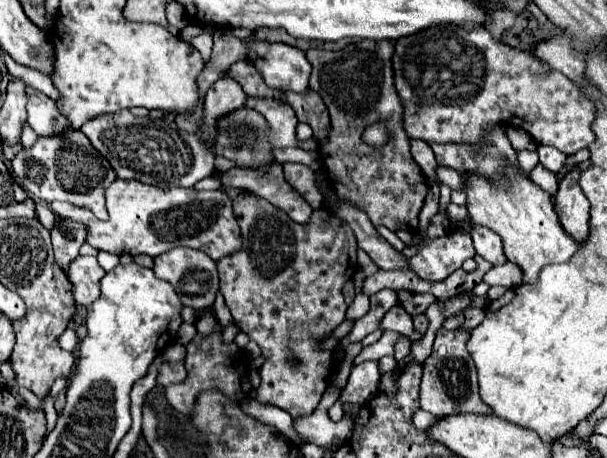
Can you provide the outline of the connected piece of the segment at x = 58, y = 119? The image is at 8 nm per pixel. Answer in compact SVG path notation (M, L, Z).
M27 86L27 122L39 136L55 136L69 128L55 102L39 90Z

